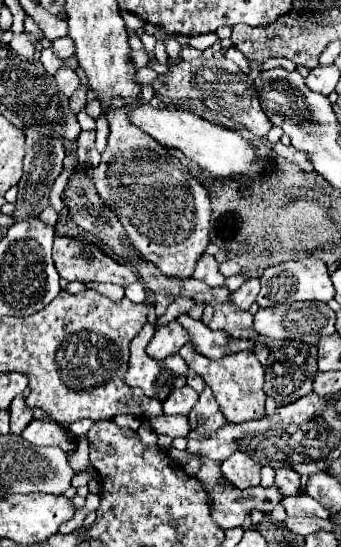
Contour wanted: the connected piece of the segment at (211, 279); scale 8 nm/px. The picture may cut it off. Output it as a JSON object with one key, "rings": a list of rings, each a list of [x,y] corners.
{"rings":[[[203,254],[199,258],[199,264],[195,266],[193,278],[203,280],[209,286],[223,286],[223,282],[225,282],[225,278],[221,276],[221,272],[217,268],[217,260],[211,254]]]}

